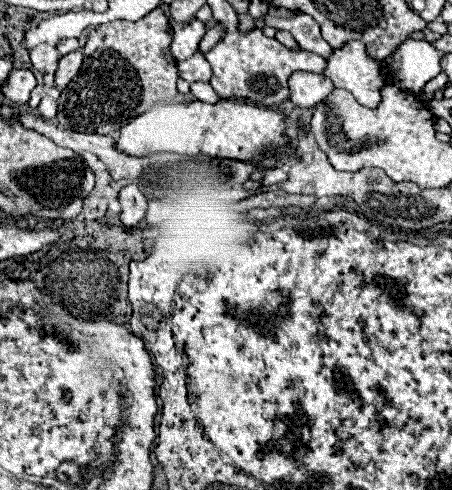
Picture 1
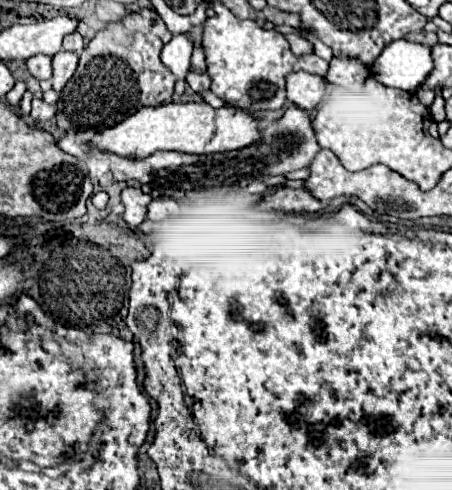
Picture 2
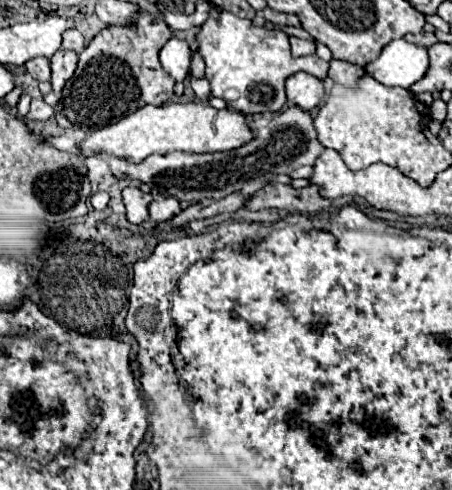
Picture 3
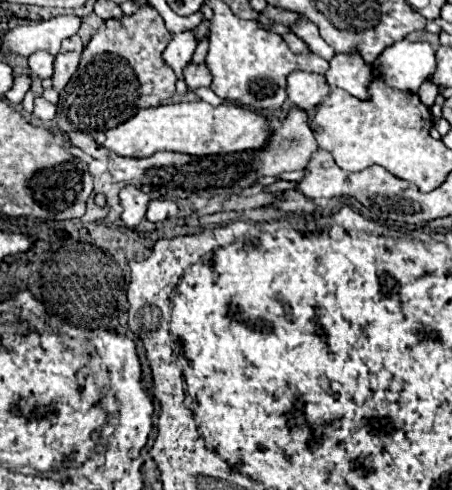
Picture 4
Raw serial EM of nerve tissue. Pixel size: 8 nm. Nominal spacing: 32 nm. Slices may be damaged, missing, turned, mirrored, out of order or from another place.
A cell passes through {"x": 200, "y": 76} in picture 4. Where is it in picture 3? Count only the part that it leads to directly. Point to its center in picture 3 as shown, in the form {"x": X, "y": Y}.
{"x": 201, "y": 88}

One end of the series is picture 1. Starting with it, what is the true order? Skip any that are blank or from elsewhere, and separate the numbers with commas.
1, 4, 2, 3

